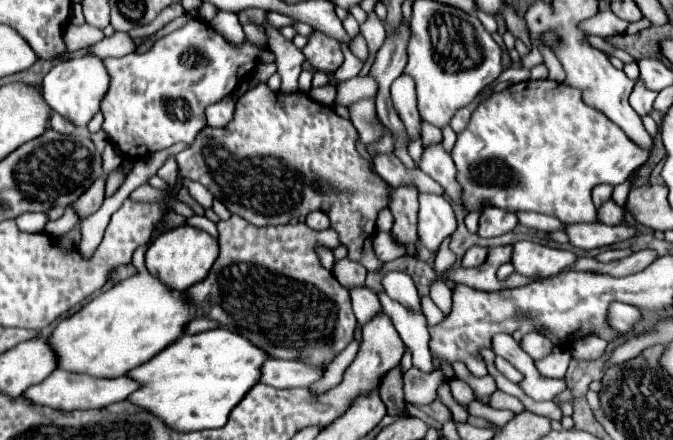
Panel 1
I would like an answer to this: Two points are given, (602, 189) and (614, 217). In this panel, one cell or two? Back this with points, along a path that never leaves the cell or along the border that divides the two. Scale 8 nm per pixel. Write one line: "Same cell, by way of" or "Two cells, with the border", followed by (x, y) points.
Two cells, with the border (596, 209), (599, 209), (604, 203), (607, 203), (610, 199), (612, 199)

